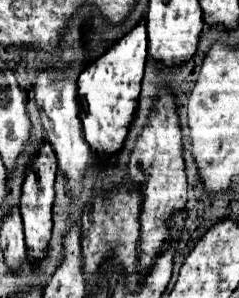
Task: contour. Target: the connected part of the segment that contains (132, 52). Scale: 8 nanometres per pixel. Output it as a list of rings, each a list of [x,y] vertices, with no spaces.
[[[140,20],[122,38],[112,42],[104,54],[90,60],[78,78],[78,102],[82,112],[84,136],[92,150],[100,154],[114,154],[122,148],[130,120],[134,118],[134,108],[140,92],[140,80],[144,76],[144,64],[148,56],[146,24]]]

